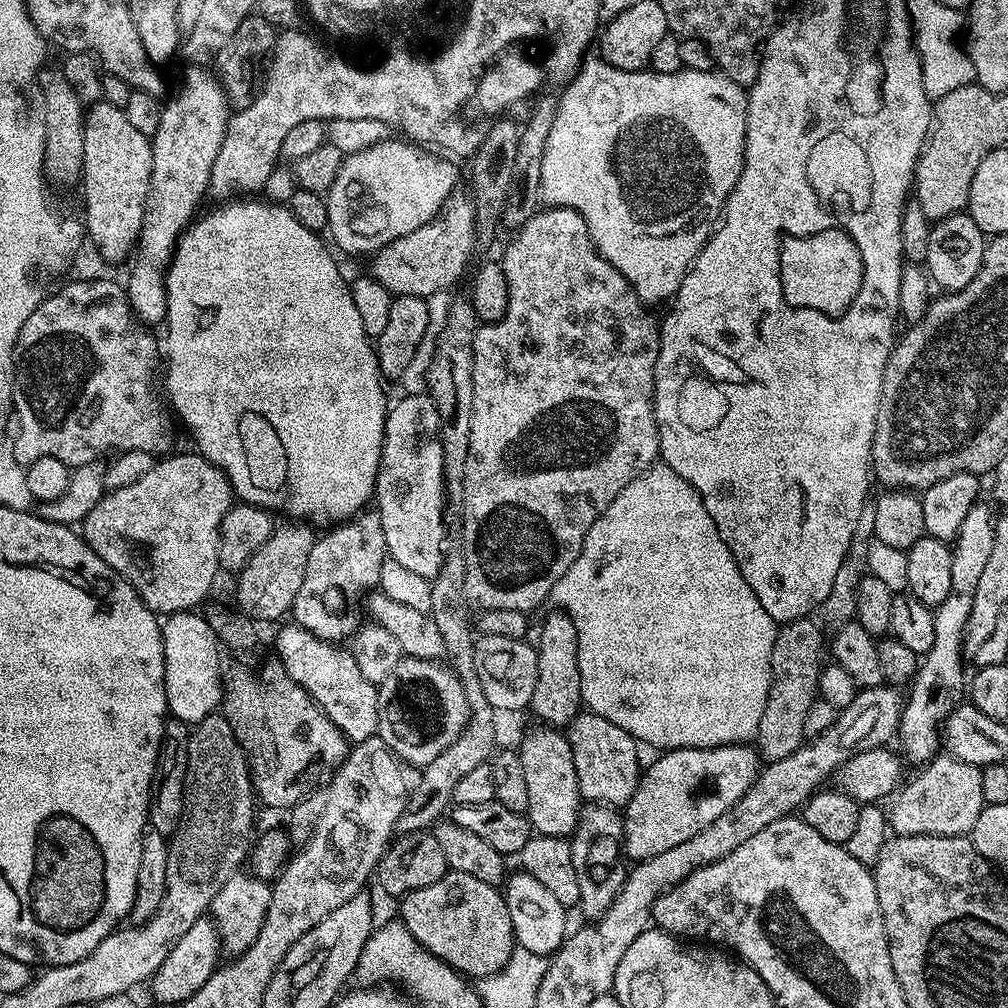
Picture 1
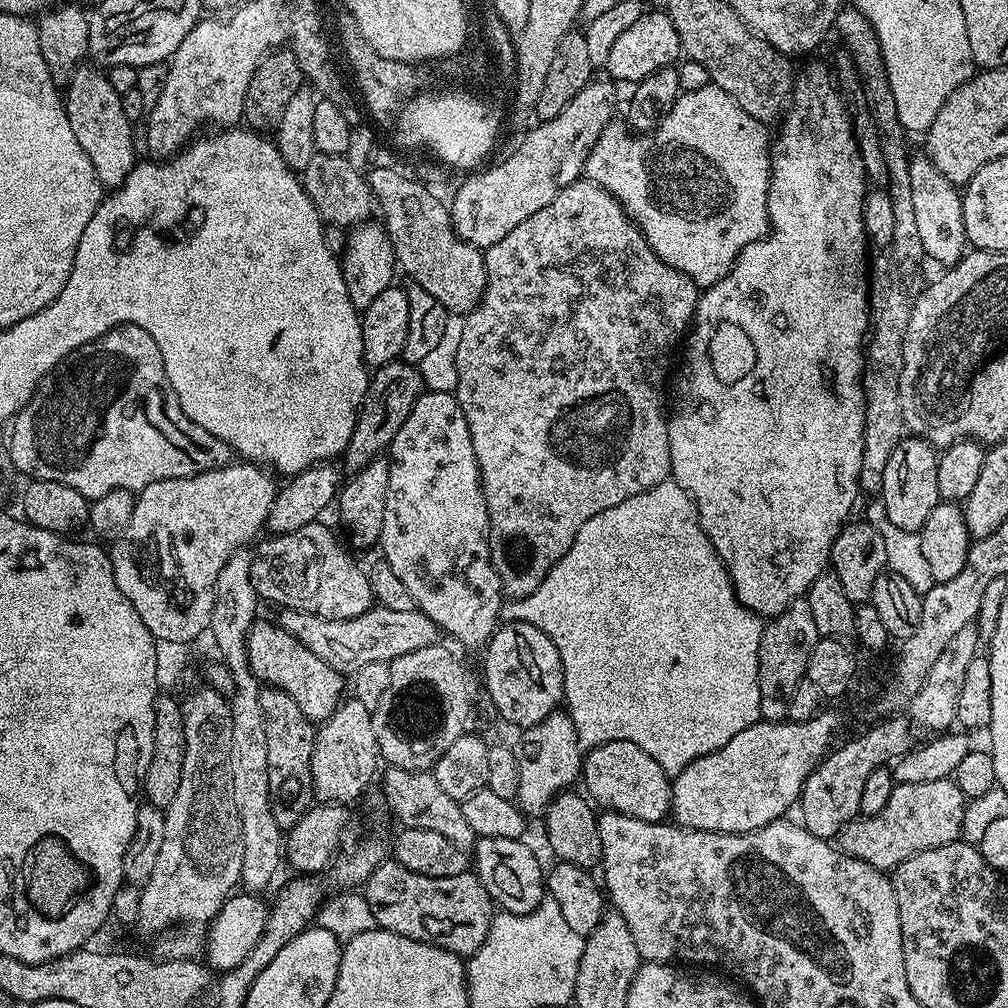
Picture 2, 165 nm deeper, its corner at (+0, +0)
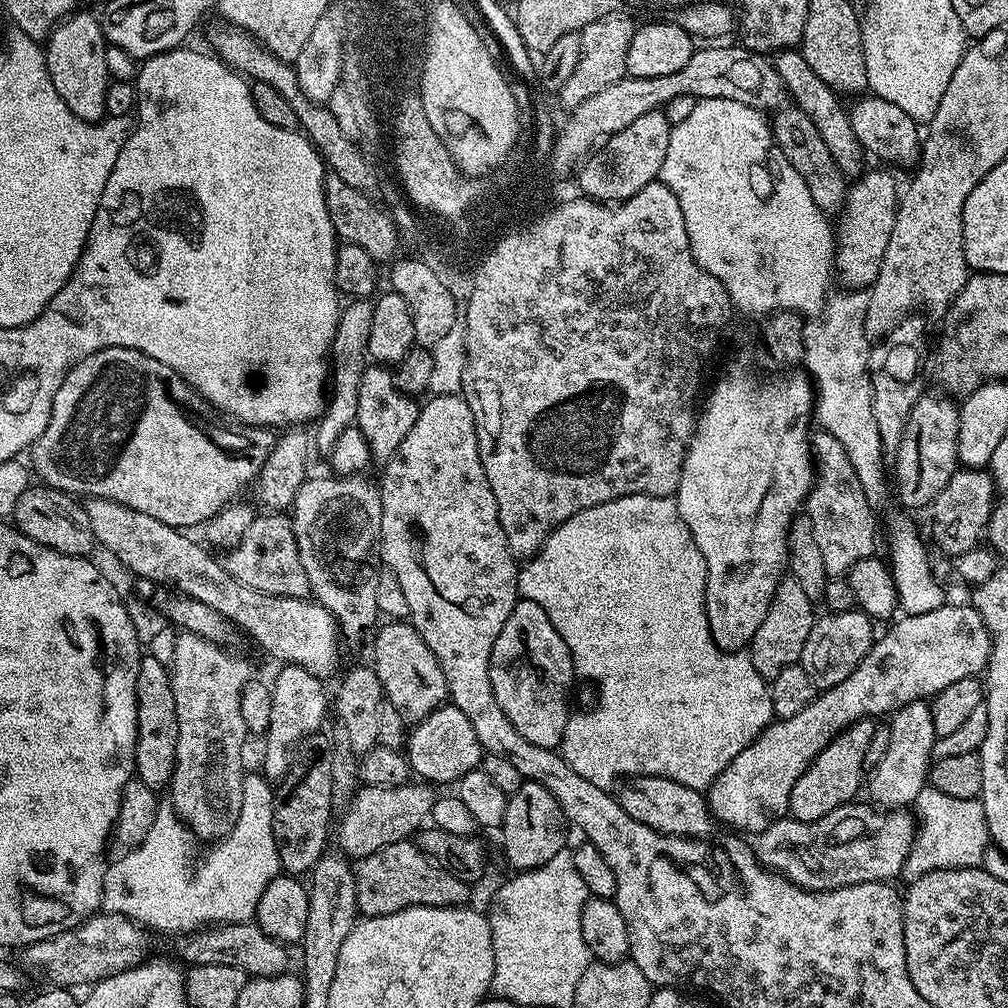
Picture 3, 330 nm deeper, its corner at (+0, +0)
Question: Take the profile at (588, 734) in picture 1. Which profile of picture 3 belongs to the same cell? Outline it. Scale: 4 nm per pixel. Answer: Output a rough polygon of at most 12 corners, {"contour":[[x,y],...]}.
{"contour":[[661,776],[619,785],[622,810],[668,836],[704,838],[705,793]]}

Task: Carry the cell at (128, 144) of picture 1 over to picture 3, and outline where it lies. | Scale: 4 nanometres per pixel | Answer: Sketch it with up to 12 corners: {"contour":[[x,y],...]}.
{"contour":[[80,11],[48,35],[50,82],[78,118],[106,116],[106,41]]}

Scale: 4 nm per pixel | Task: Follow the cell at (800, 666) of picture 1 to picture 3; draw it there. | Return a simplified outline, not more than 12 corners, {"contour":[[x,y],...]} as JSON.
{"contour":[[781,579],[750,645],[765,682],[800,662],[814,601]]}

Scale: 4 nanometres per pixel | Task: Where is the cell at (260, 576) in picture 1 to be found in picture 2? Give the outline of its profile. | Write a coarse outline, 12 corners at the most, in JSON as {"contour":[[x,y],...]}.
{"contour":[[391,360],[371,373],[345,473],[394,442],[421,391],[419,367]]}

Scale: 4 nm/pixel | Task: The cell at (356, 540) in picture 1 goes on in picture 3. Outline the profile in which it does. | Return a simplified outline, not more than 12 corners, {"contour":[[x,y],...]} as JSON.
{"contour":[[365,367],[355,427],[377,465],[421,410],[387,367]]}

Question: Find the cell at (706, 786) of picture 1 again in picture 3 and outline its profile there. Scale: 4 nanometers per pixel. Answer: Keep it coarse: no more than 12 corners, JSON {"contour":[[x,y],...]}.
{"contour":[[971,603],[901,615],[850,678],[773,719],[706,790],[741,833],[858,720],[987,669]]}

